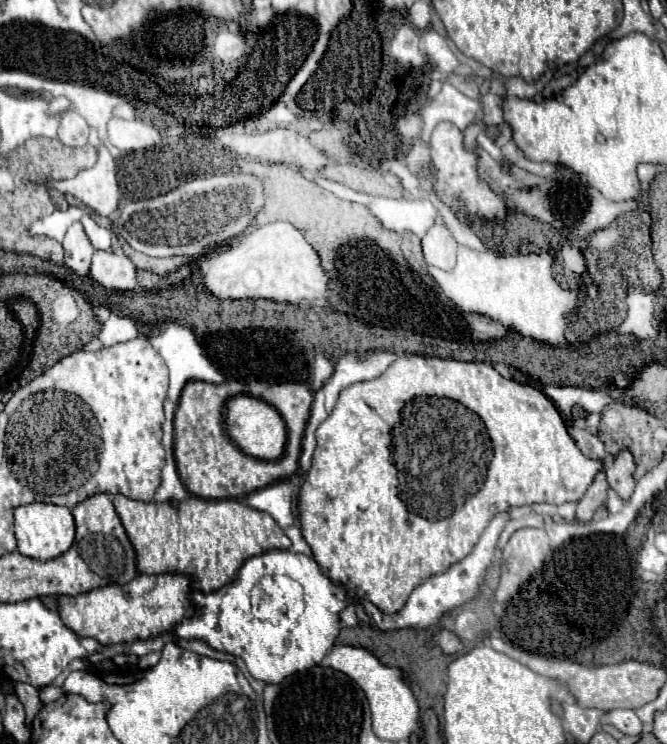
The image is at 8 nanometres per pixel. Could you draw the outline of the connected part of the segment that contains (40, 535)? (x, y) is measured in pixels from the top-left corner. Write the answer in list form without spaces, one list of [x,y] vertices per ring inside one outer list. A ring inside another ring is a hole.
[[[26,504],[14,510],[14,530],[18,540],[18,552],[34,560],[52,560],[64,554],[74,542],[74,516],[64,506],[54,504]]]

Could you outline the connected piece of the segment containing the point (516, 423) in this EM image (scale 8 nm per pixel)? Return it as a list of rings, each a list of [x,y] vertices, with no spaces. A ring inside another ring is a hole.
[[[418,354],[400,356],[378,378],[344,388],[330,416],[316,430],[312,466],[296,500],[302,536],[322,574],[332,582],[342,584],[358,598],[370,600],[384,614],[394,614],[406,604],[410,590],[418,586],[418,582],[426,580],[430,574],[440,574],[470,554],[482,530],[498,512],[536,502],[578,502],[602,468],[606,468],[610,488],[616,490],[622,500],[628,500],[634,490],[632,474],[636,468],[630,450],[622,450],[612,460],[612,466],[586,458],[566,432],[560,416],[560,412],[564,414],[576,404],[586,412],[600,414],[612,402],[608,392],[576,386],[544,386],[542,392],[502,378],[492,364]],[[478,420],[486,426],[486,434],[478,432],[478,424],[474,424]],[[484,436],[490,438],[494,454],[488,462],[486,482],[482,486]]]

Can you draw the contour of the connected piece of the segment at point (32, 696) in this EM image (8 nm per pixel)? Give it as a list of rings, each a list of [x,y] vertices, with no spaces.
[[[16,682],[14,684],[14,690],[20,698],[20,702],[24,704],[26,708],[26,724],[30,726],[30,722],[34,720],[34,716],[40,712],[42,704],[40,704],[40,698],[38,698],[38,690],[30,684],[24,684],[24,682]]]

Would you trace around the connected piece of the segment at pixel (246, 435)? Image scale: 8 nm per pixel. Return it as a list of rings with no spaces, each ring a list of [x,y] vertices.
[[[236,394],[226,402],[226,432],[236,442],[236,446],[254,458],[270,458],[276,460],[286,446],[286,426],[280,414],[264,400],[250,398],[244,394]]]

